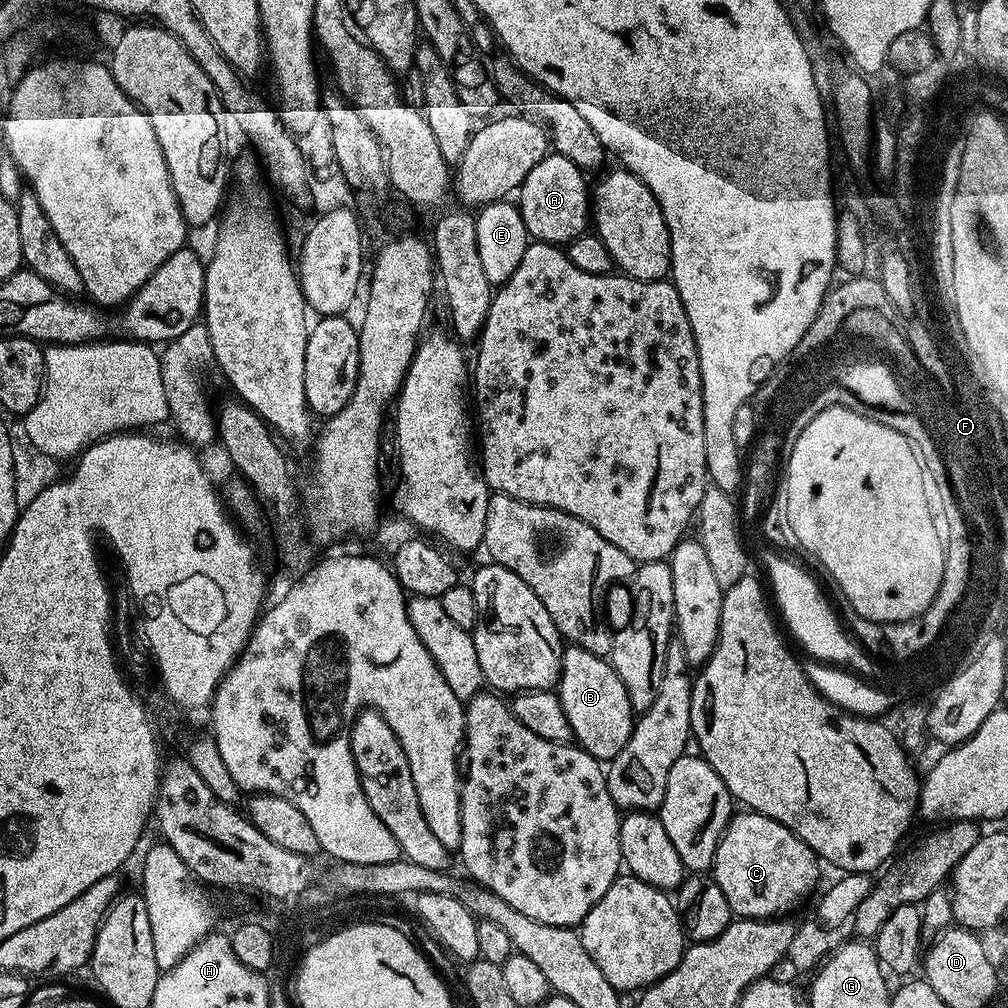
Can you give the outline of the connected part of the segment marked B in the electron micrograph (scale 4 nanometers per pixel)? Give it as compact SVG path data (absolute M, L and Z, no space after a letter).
M565 647L558 695L562 710L570 722L575 743L585 748L596 760L613 760L630 738L634 727L634 713L626 694L626 686L622 686L622 678L618 678L611 663L603 656L590 654L590 650Z

